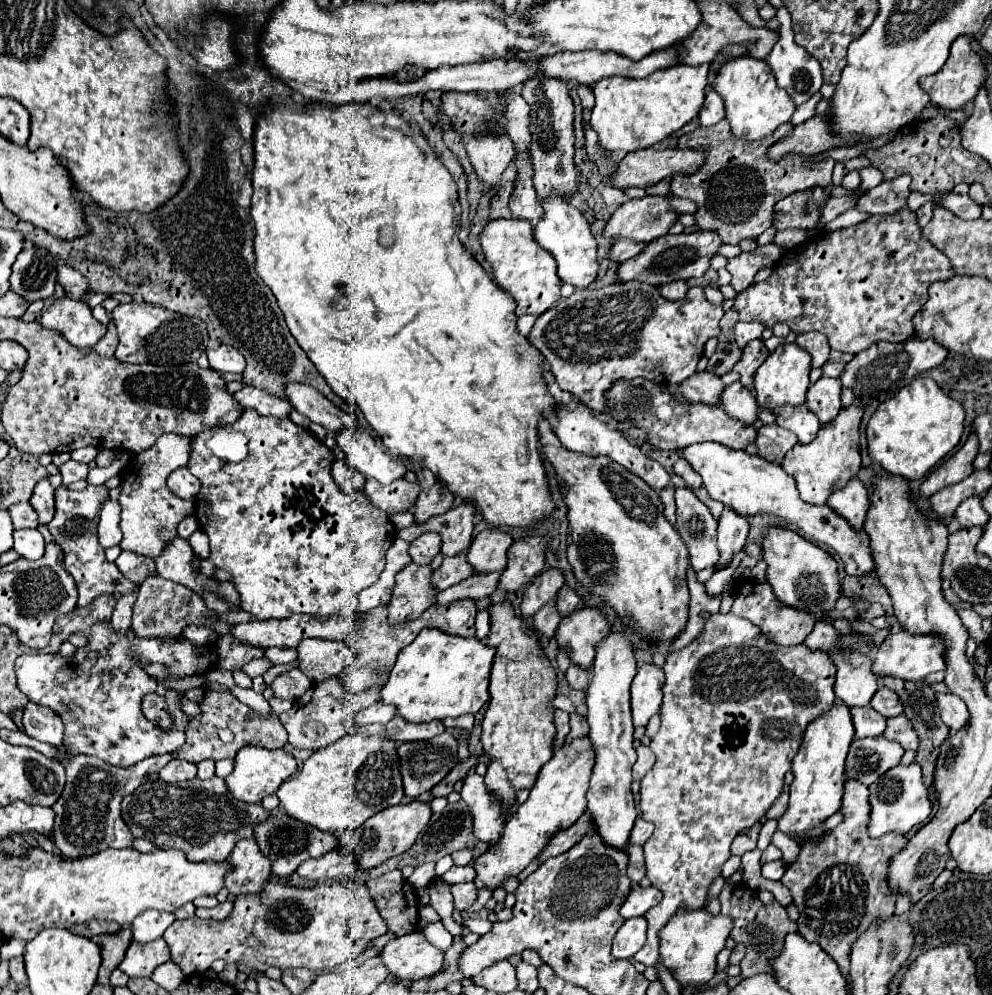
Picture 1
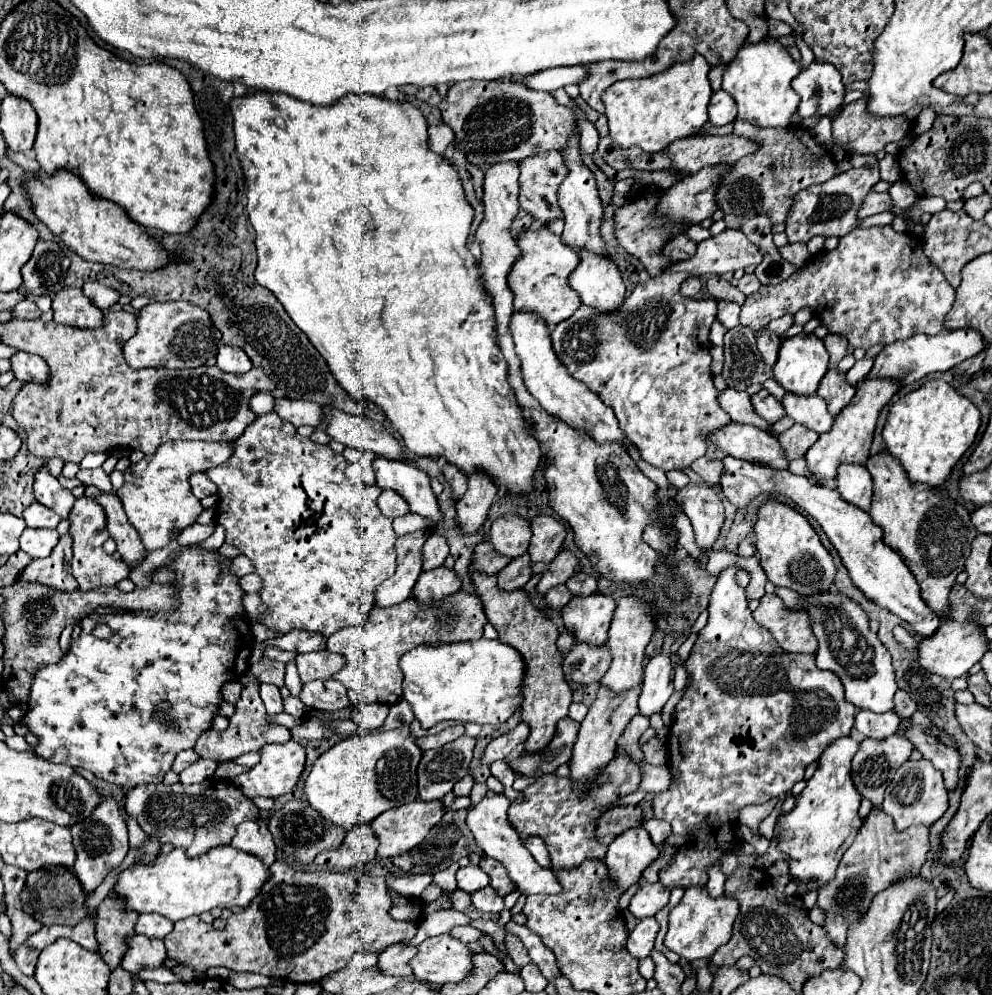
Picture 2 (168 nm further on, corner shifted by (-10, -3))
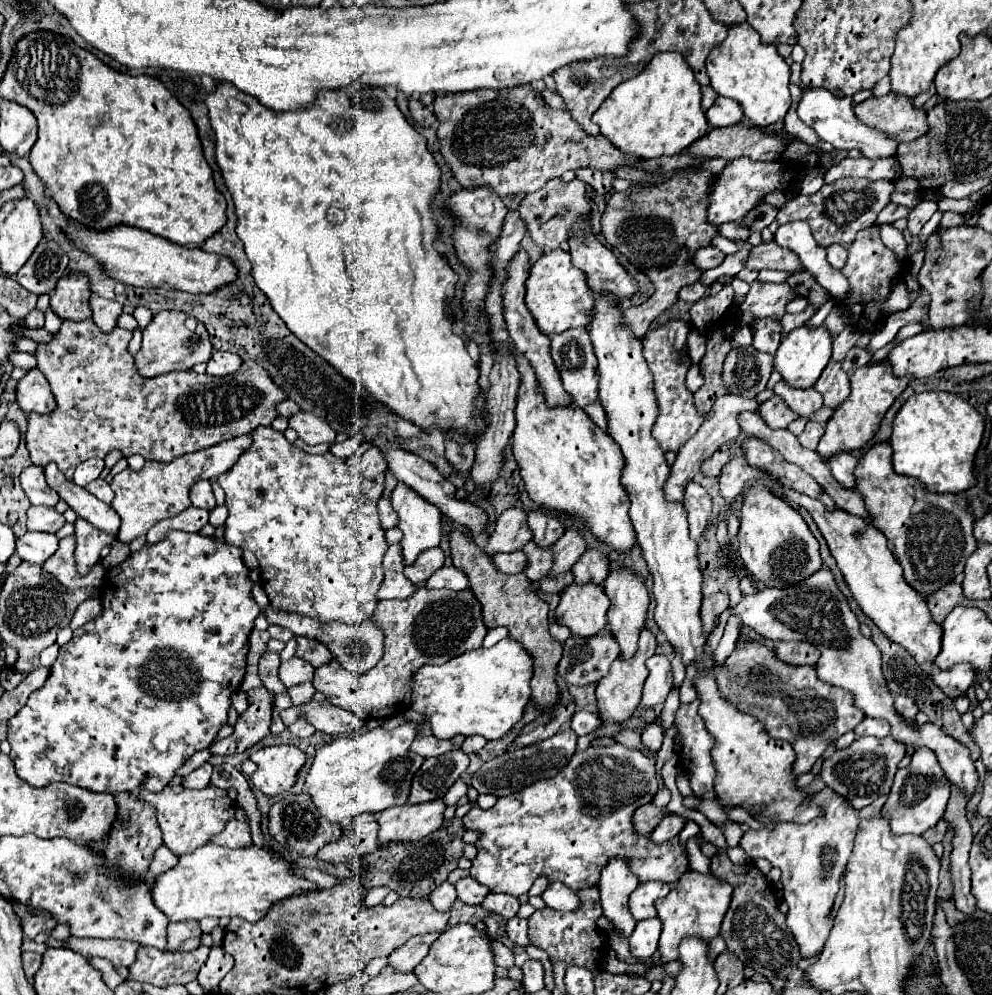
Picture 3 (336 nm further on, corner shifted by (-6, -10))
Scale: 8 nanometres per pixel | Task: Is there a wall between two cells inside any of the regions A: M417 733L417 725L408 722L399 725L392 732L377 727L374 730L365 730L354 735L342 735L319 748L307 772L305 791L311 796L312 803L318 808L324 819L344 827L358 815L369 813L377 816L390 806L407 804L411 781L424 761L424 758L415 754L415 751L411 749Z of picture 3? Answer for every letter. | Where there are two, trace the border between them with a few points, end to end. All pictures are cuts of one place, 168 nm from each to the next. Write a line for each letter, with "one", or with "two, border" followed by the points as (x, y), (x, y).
A: one

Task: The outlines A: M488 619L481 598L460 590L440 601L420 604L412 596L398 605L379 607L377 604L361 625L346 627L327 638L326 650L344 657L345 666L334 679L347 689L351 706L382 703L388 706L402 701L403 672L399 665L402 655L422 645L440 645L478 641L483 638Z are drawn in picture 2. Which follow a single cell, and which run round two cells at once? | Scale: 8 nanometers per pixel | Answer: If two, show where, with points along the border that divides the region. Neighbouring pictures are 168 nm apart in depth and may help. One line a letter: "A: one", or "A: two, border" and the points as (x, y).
A: one

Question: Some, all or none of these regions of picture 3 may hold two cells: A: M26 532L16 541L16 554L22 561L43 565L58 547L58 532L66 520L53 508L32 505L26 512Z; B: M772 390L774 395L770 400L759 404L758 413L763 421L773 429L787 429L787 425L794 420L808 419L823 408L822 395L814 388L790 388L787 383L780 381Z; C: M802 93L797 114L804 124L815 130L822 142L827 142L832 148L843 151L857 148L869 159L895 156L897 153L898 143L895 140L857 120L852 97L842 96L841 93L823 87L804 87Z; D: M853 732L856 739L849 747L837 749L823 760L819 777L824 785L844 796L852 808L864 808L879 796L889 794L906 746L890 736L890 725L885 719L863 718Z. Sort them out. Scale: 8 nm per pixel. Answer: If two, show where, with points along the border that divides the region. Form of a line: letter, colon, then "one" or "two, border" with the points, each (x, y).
A: two, border (28, 531), (42, 531), (55, 533)
B: two, border (774, 395), (778, 395), (798, 418)
C: one
D: two, border (889, 736), (875, 737), (873, 735), (866, 735), (856, 738)

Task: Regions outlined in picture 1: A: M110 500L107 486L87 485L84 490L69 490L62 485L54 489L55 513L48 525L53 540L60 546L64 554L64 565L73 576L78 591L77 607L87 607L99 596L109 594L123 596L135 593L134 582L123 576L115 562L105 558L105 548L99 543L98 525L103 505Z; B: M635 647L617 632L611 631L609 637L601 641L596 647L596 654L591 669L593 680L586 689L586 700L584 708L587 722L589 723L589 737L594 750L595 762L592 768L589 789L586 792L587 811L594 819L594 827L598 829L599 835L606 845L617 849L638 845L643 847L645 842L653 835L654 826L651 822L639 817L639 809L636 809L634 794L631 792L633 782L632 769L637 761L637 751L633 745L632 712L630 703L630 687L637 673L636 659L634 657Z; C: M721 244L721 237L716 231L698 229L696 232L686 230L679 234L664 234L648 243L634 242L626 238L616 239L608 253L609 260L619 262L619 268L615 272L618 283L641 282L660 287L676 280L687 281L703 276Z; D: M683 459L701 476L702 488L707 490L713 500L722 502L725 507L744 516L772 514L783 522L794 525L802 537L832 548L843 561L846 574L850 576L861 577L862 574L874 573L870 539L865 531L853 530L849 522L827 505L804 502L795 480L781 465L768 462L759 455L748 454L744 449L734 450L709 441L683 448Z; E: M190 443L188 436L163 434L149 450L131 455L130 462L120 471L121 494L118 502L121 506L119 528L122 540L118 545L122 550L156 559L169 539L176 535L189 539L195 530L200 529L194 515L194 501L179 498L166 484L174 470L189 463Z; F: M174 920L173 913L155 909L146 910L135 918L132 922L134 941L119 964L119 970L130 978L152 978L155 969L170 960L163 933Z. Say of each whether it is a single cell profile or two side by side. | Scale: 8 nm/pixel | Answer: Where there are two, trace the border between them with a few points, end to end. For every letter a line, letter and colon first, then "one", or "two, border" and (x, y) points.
A: one
B: two, border (638, 815), (634, 819), (628, 840), (625, 843), (626, 846)
C: two, border (646, 243), (640, 251), (619, 263)
D: one
E: two, border (193, 514), (189, 513), (176, 526), (175, 532), (177, 534)
F: two, border (162, 937), (146, 942), (134, 941)

